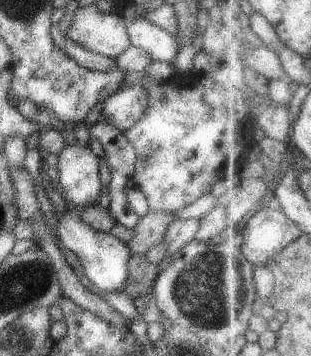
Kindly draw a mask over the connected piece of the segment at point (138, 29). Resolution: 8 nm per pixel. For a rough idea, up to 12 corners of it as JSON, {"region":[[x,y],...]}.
{"region":[[138,16],[127,22],[130,44],[153,61],[175,61],[175,36]]}

